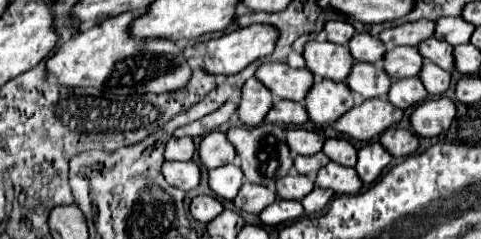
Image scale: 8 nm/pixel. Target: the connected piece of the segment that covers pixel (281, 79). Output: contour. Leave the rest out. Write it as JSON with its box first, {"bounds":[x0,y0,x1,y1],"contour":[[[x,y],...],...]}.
{"bounds":[255,63,315,101],"contour":[[[265,63],[255,77],[279,99],[305,101],[315,79],[309,69],[293,69],[287,63]]]}

